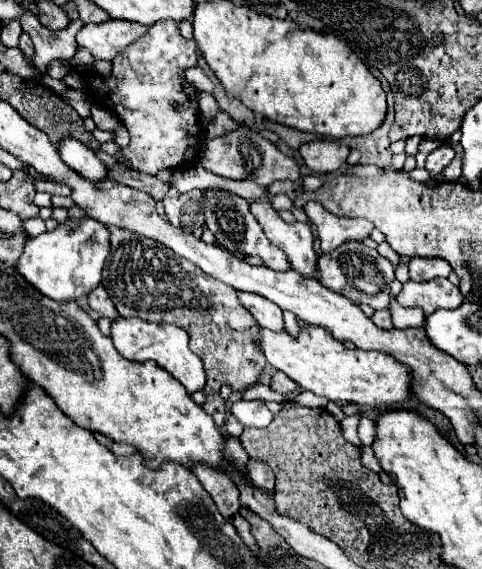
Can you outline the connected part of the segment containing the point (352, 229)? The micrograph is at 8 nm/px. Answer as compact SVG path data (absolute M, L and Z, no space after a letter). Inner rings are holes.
M308 201L304 205L304 211L308 219L318 227L318 237L322 241L320 249L322 253L330 253L344 241L362 241L370 235L374 225L366 219L348 219L348 217L336 217L328 213L320 201Z

